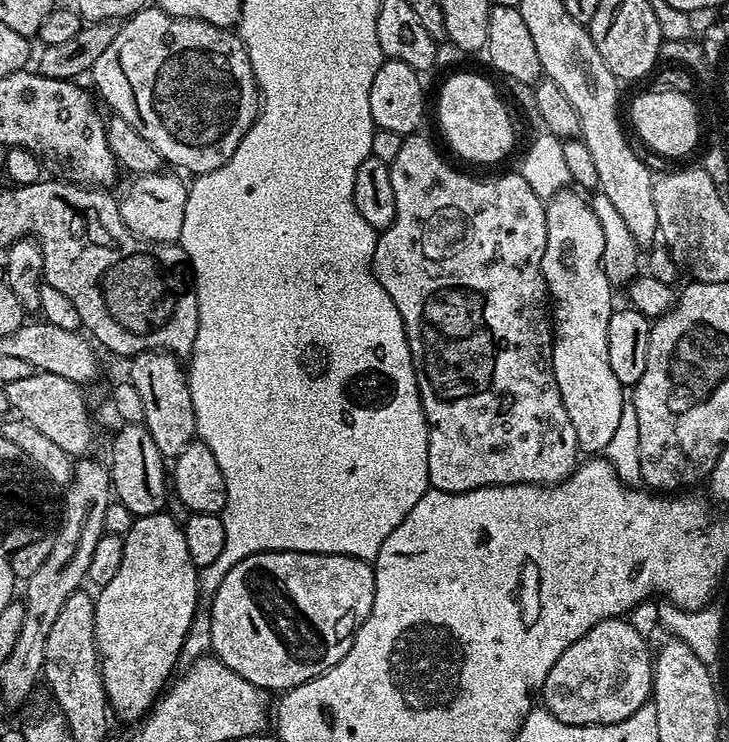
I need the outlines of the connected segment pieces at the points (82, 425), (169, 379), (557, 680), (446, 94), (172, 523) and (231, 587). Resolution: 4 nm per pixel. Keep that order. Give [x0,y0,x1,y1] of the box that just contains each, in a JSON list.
[[2,370,92,458],[130,350,197,458],[542,619,654,724],[436,72,516,164],[94,511,198,721],[210,552,376,694]]

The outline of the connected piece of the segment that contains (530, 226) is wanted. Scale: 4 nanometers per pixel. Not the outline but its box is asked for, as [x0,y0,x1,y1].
[372,134,578,492]

